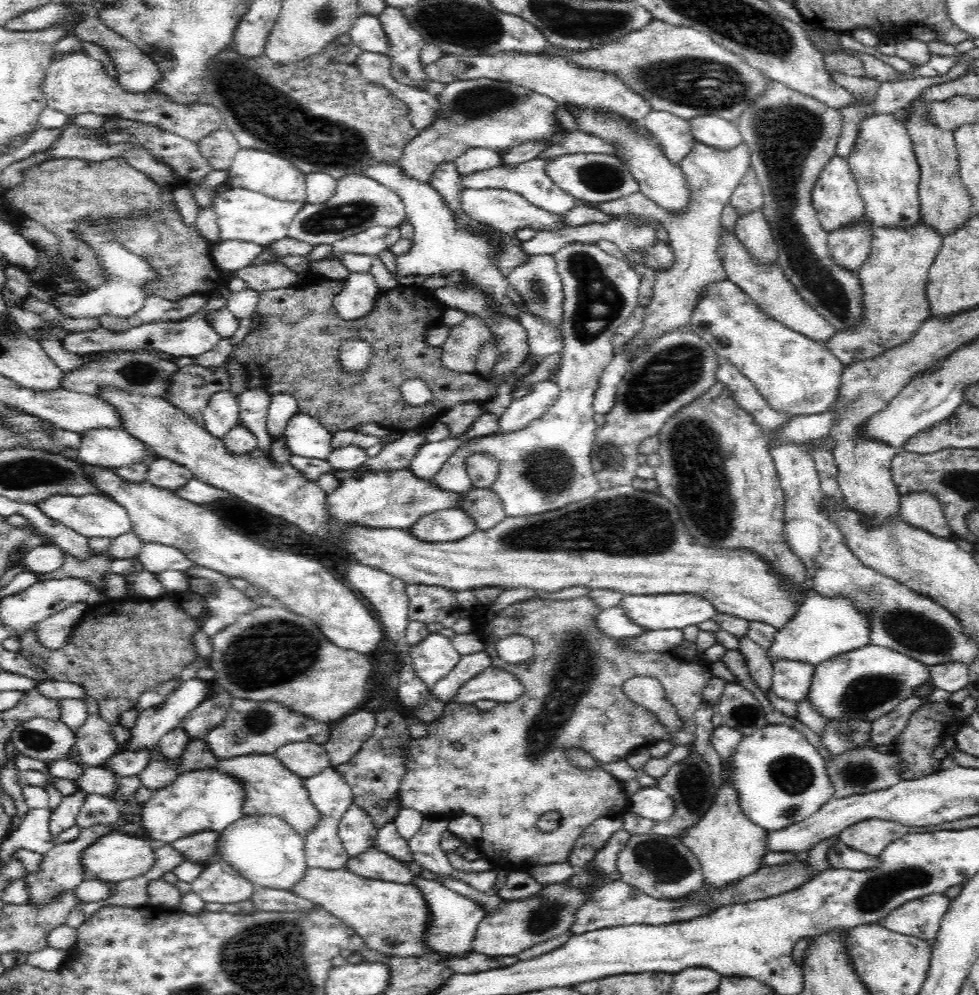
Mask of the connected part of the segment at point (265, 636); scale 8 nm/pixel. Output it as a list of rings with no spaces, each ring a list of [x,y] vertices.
[[[278,604],[260,606],[243,614],[236,622],[211,636],[213,651],[209,666],[215,670],[214,683],[232,694],[233,699],[276,700],[312,720],[332,725],[366,705],[366,684],[372,672],[368,656],[347,651],[330,642],[309,618]]]

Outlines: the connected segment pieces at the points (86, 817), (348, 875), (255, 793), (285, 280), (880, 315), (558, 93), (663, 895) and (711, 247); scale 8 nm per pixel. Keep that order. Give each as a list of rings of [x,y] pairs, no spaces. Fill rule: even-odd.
[[[90,794],[82,803],[76,818],[76,826],[85,830],[102,825],[114,825],[120,818],[120,807],[111,797],[102,794]]]
[[[347,867],[336,870],[309,868],[291,891],[327,910],[346,926],[353,928],[368,949],[389,957],[432,957],[425,945],[425,934],[431,923],[424,895],[414,884],[398,884],[364,878]]]
[[[273,754],[246,755],[232,759],[218,760],[214,769],[237,778],[245,792],[243,813],[245,815],[274,815],[280,816],[288,825],[296,830],[303,838],[316,828],[322,820],[320,812],[312,804],[309,792],[304,786],[304,778],[285,768]]]
[[[272,260],[259,265],[236,271],[236,276],[248,285],[248,289],[262,293],[295,285],[297,276],[279,261]]]
[[[924,222],[911,228],[874,227],[871,252],[857,271],[862,284],[863,313],[861,323],[849,329],[836,330],[832,338],[824,345],[842,362],[843,365],[854,364],[858,360],[868,360],[884,355],[884,352],[908,343],[916,334],[916,330],[931,316],[930,303],[926,296],[929,270],[940,253],[943,244],[942,235]]]
[[[546,50],[538,53],[500,52],[500,54],[484,54],[482,56],[466,56],[464,54],[445,53],[434,64],[428,64],[423,70],[427,78],[434,82],[450,84],[457,80],[474,80],[489,78],[502,80],[529,88],[534,92],[557,100],[560,105],[575,104],[588,110],[613,112],[625,116],[626,119],[639,121],[652,110],[639,94],[631,91],[623,80],[611,72],[580,68],[563,56],[553,56]]]
[[[631,835],[618,852],[620,880],[658,900],[680,899],[702,886],[704,875],[698,857],[680,838],[657,835]]]
[[[744,140],[731,149],[718,149],[696,141],[691,151],[680,162],[690,191],[690,206],[686,208],[686,212],[682,212],[682,214],[665,212],[642,192],[623,196],[610,202],[588,202],[590,207],[600,209],[606,215],[616,217],[616,219],[634,215],[644,221],[658,221],[664,231],[668,233],[669,243],[674,251],[674,266],[670,270],[656,274],[653,296],[650,304],[645,307],[645,318],[641,330],[617,352],[632,354],[646,342],[653,342],[672,331],[685,330],[702,292],[712,284],[729,280],[724,269],[724,261],[719,254],[723,227],[721,226],[721,215],[724,208],[730,203],[736,186],[748,174],[751,164],[750,151]]]

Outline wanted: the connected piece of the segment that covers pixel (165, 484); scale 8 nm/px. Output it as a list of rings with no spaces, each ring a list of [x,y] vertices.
[[[158,457],[149,463],[147,482],[156,488],[176,491],[192,479],[192,471],[172,460]]]

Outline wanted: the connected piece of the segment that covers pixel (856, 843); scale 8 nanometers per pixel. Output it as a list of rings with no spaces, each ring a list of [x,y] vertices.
[[[871,819],[846,828],[839,840],[854,850],[860,850],[872,856],[879,854],[895,840],[909,834],[908,827],[890,821]]]

